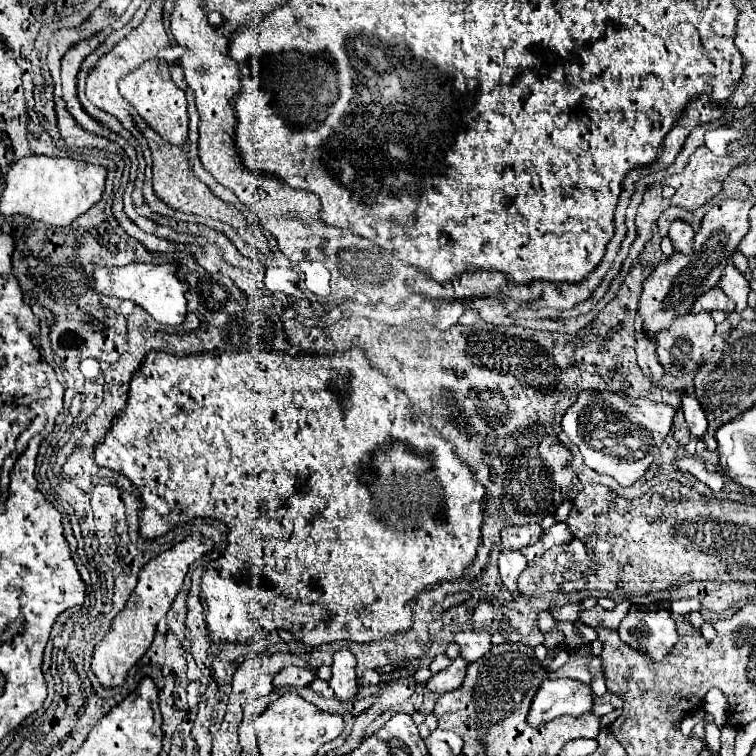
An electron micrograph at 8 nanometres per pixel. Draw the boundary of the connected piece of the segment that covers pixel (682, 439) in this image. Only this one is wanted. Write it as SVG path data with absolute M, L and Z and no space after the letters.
M679 408L677 414L675 414L675 422L673 422L673 436L677 440L679 446L685 446L689 440L691 440L691 432L685 424L685 418L683 418L683 410Z

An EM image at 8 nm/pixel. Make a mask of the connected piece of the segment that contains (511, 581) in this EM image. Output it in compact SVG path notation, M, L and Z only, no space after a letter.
M503 552L499 556L499 572L501 580L509 592L517 592L517 578L519 570L525 570L525 558L521 552Z

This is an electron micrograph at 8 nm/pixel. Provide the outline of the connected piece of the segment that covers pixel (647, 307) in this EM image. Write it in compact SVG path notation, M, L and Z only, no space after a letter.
M721 200L719 204L715 204L703 216L701 228L695 234L693 256L681 256L681 252L675 252L671 258L661 262L653 270L653 274L643 282L639 316L643 318L643 330L647 338L653 340L655 334L659 330L669 328L677 316L685 316L697 296L717 286L731 254L735 252L741 238L749 232L749 210L753 204L753 200Z

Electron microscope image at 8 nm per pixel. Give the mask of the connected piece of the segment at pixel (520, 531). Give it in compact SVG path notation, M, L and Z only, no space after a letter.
M539 524L529 526L509 526L501 532L501 550L521 550L535 544L541 538L543 530Z

